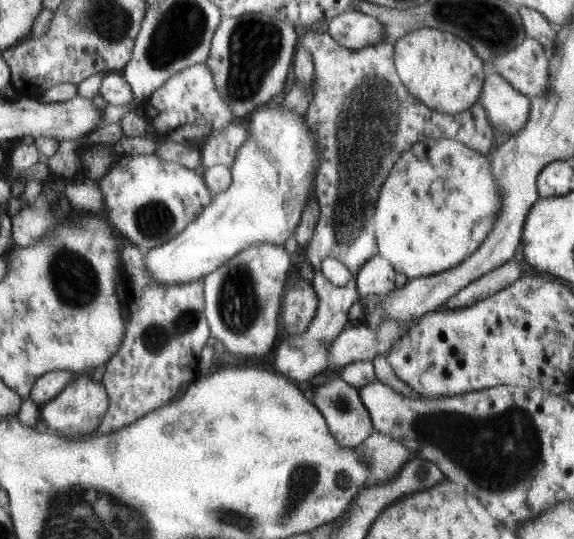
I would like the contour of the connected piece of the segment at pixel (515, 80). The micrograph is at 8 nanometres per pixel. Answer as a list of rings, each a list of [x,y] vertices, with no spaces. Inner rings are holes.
[[[526,37],[518,48],[492,58],[490,66],[528,99],[548,92],[550,59],[534,38]]]

